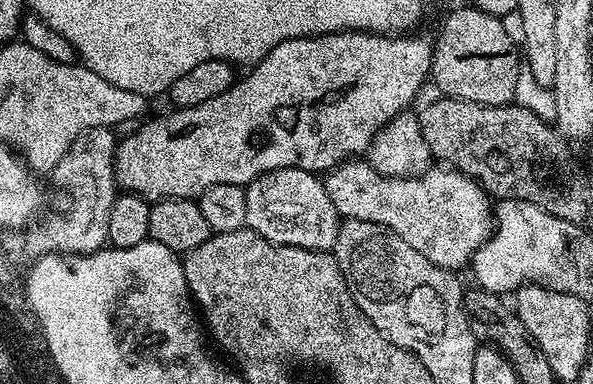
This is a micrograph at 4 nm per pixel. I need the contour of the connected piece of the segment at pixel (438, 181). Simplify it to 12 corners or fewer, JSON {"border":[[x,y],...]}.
{"border":[[443,166],[330,173],[340,217],[371,216],[442,268],[489,235],[492,197]]}

